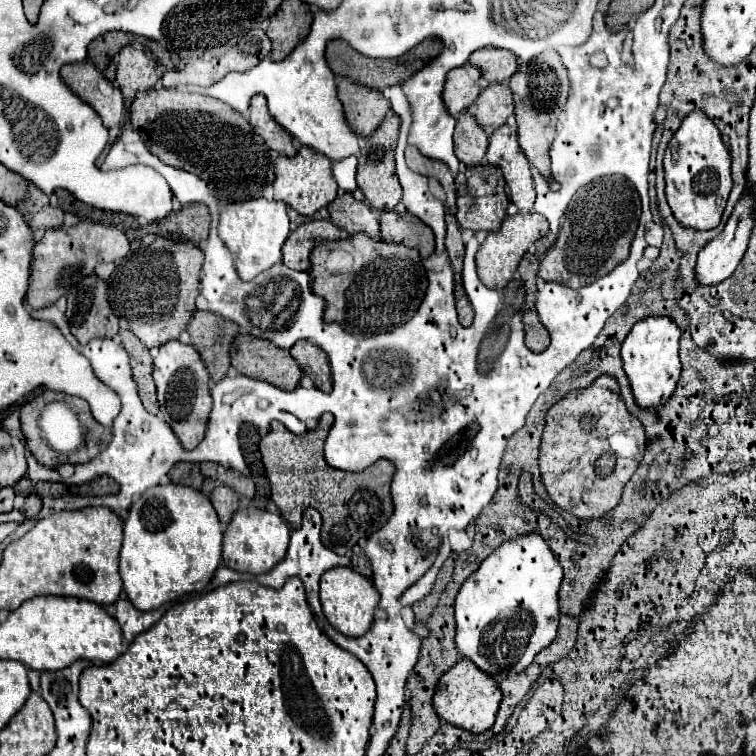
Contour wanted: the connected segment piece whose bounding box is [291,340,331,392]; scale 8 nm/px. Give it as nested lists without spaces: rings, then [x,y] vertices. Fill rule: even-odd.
[[[299,340],[291,348],[291,356],[299,362],[303,374],[309,376],[319,390],[323,392],[331,390],[331,370],[329,370],[327,354],[323,354],[319,346],[311,344],[309,340]]]

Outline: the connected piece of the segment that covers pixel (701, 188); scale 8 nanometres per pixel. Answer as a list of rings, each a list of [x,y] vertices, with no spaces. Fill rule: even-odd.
[[[693,112],[681,122],[677,134],[669,142],[663,166],[665,194],[677,222],[701,232],[715,230],[731,192],[731,158],[721,142],[717,126],[703,112]],[[673,150],[677,152],[677,158],[673,156]]]

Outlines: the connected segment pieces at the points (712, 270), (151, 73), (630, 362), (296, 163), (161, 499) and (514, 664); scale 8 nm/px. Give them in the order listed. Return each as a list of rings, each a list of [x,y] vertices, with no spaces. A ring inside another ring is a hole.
[[[749,190],[743,192],[743,198],[737,202],[731,218],[727,220],[725,224],[725,230],[713,238],[697,256],[697,266],[695,266],[695,280],[701,284],[701,286],[713,286],[717,282],[723,282],[725,278],[729,278],[735,268],[739,266],[745,250],[747,250],[747,244],[749,244],[749,234],[751,234],[751,228],[753,228],[753,202],[749,198]]]
[[[125,46],[119,52],[117,84],[125,98],[125,110],[131,108],[137,92],[153,88],[157,80],[159,76],[155,72],[155,62],[149,56],[145,56],[141,50],[133,46]]]
[[[649,316],[639,320],[633,330],[627,334],[621,346],[621,360],[623,370],[629,378],[633,398],[639,408],[651,410],[667,402],[675,392],[677,380],[681,376],[681,362],[679,362],[679,328],[671,318],[663,316]]]
[[[301,146],[293,158],[279,156],[275,166],[275,200],[285,202],[289,208],[303,216],[313,216],[319,208],[327,206],[337,196],[337,182],[331,174],[331,160],[313,148]]]
[[[165,484],[143,492],[141,498],[129,508],[129,518],[125,520],[123,532],[119,572],[127,598],[139,610],[155,610],[161,604],[179,598],[181,594],[203,590],[222,561],[223,526],[219,524],[209,498],[191,486]]]
[[[525,534],[501,544],[491,556],[483,560],[479,570],[465,580],[455,598],[455,622],[457,622],[455,644],[459,654],[463,658],[473,660],[477,668],[481,668],[485,674],[491,674],[493,678],[523,672],[533,662],[533,658],[553,642],[557,634],[557,620],[559,620],[557,592],[561,578],[563,570],[539,534]]]

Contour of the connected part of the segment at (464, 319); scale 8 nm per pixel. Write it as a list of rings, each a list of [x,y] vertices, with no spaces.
[[[465,298],[457,300],[457,314],[459,314],[459,322],[463,326],[471,326],[471,322],[473,322],[473,308],[471,308],[469,300],[465,300]]]

